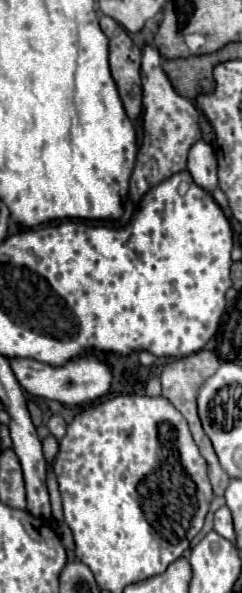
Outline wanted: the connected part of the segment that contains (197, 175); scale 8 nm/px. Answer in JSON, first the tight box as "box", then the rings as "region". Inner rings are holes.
{"box":[189,139,217,191],"region":[[[199,139],[197,143],[193,143],[193,147],[189,149],[189,173],[193,175],[195,183],[201,185],[207,191],[213,191],[217,185],[217,159],[215,159],[215,151],[213,147]]]}

